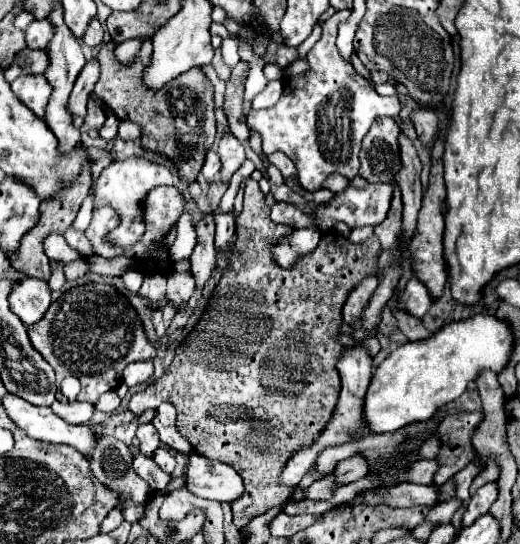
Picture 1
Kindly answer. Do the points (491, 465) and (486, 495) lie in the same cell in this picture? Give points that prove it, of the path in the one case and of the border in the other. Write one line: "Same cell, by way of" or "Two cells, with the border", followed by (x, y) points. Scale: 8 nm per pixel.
Two cells, with the border (472, 497), (474, 496), (474, 493), (476, 493), (476, 491), (478, 491), (478, 489), (482, 487), (482, 485), (486, 485), (486, 483), (496, 483)

